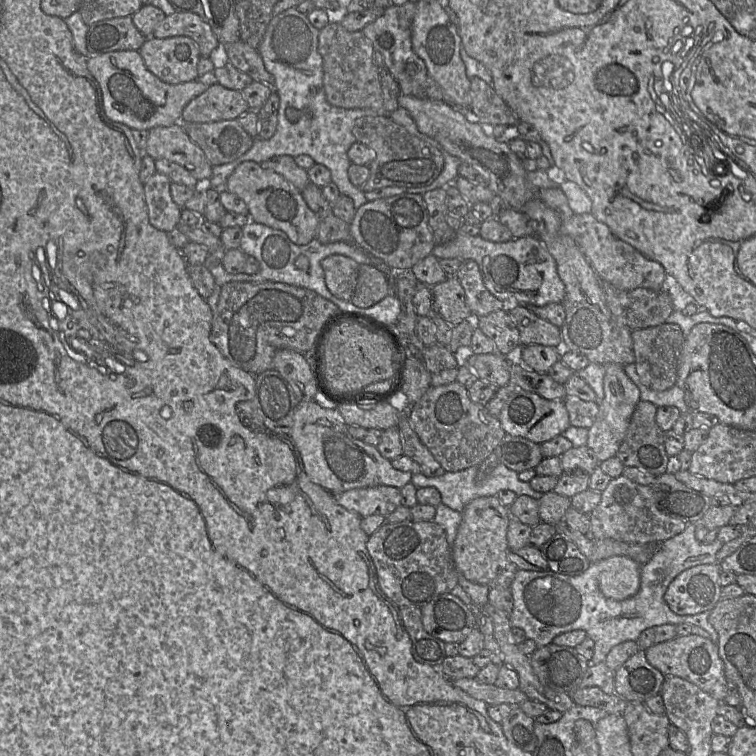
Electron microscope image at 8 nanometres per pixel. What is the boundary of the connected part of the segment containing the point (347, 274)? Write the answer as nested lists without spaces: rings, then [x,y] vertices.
[[[330,255],[321,262],[325,284],[332,295],[350,301],[357,283],[359,263],[343,255]]]

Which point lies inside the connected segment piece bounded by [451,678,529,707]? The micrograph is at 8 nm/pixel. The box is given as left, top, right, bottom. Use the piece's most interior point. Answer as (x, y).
(489, 693)

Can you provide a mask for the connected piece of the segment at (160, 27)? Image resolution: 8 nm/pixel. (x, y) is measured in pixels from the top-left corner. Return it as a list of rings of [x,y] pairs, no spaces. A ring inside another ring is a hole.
[[[190,12],[167,15],[154,29],[152,37],[185,36],[193,39],[203,57],[208,58],[220,42],[211,27],[199,16]]]

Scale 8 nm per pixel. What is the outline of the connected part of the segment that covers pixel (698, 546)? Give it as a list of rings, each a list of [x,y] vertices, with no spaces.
[[[694,523],[686,524],[682,533],[662,542],[652,559],[641,566],[639,592],[625,600],[609,599],[600,592],[597,563],[592,563],[584,573],[575,576],[550,570],[517,570],[510,585],[513,597],[513,609],[509,615],[511,626],[522,629],[527,639],[533,640],[537,648],[552,644],[553,639],[563,633],[583,630],[594,642],[591,665],[604,662],[614,646],[626,641],[636,641],[644,630],[665,624],[700,627],[717,645],[718,635],[708,621],[709,611],[695,615],[677,615],[664,600],[669,584],[681,572],[697,565],[720,562],[716,555],[725,543],[716,540],[711,544],[701,543],[695,537],[695,530]]]

